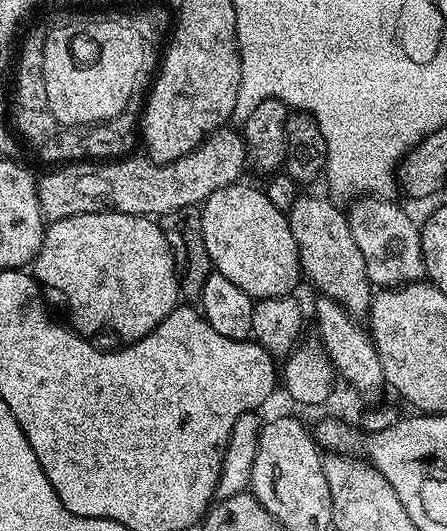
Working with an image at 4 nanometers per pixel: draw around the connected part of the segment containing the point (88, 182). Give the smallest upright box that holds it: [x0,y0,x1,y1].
[35,128,249,223]

